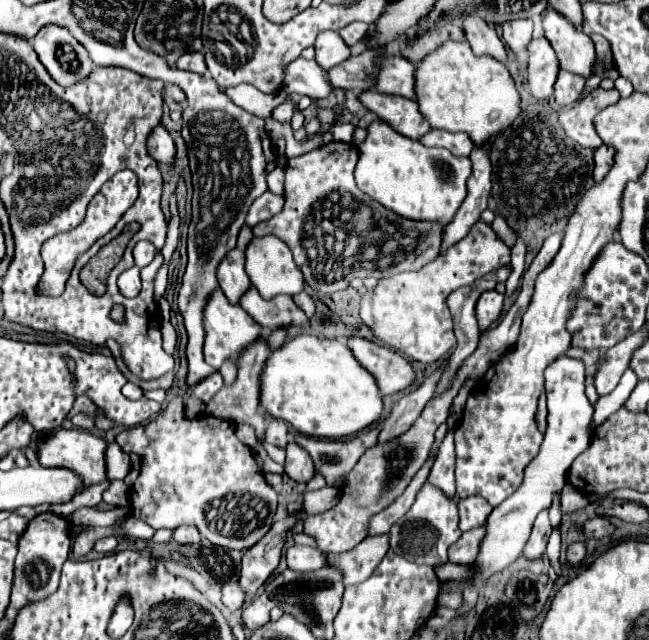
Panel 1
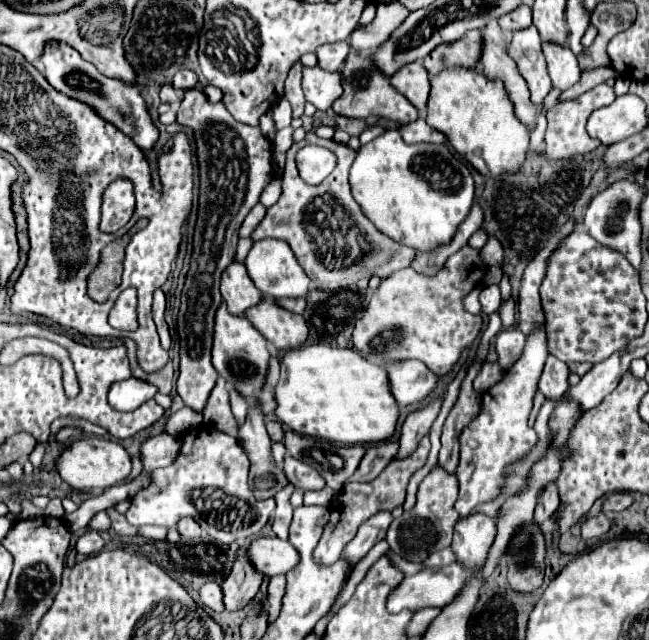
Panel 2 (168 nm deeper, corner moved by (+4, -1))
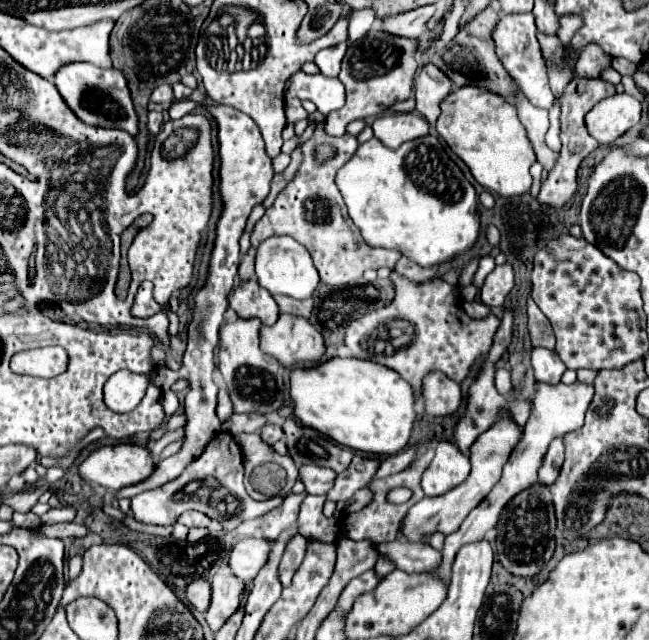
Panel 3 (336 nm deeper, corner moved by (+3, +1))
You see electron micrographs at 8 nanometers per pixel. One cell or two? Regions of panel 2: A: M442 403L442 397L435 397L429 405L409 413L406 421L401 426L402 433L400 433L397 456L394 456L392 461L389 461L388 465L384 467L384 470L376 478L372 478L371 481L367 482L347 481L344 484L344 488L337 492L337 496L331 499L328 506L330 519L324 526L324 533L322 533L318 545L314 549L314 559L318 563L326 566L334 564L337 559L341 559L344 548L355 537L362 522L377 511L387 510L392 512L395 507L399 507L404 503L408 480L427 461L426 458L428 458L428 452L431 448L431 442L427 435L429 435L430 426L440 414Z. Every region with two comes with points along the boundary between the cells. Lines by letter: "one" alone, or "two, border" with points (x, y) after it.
A: two, border (426, 436), (406, 455), (397, 456)

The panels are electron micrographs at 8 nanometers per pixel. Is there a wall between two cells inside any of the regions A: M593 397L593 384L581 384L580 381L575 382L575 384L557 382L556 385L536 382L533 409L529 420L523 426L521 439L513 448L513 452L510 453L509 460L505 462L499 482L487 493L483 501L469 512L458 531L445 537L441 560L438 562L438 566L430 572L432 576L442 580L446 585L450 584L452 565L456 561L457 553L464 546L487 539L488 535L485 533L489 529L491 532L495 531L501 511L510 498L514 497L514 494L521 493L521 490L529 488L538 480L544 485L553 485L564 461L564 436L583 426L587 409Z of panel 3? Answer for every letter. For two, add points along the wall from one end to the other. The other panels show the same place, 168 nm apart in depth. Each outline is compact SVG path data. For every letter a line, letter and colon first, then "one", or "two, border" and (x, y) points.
A: two, border (563, 436), (556, 436), (549, 443), (537, 469), (538, 479)

